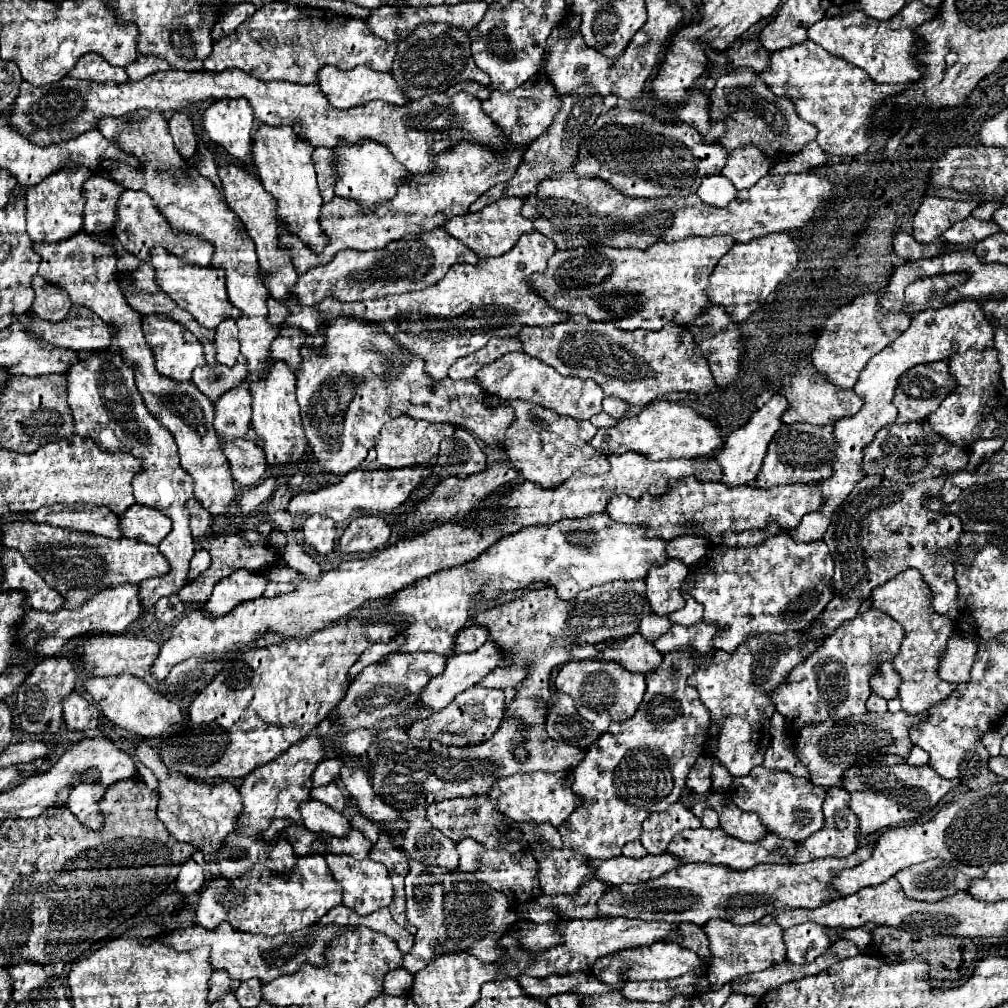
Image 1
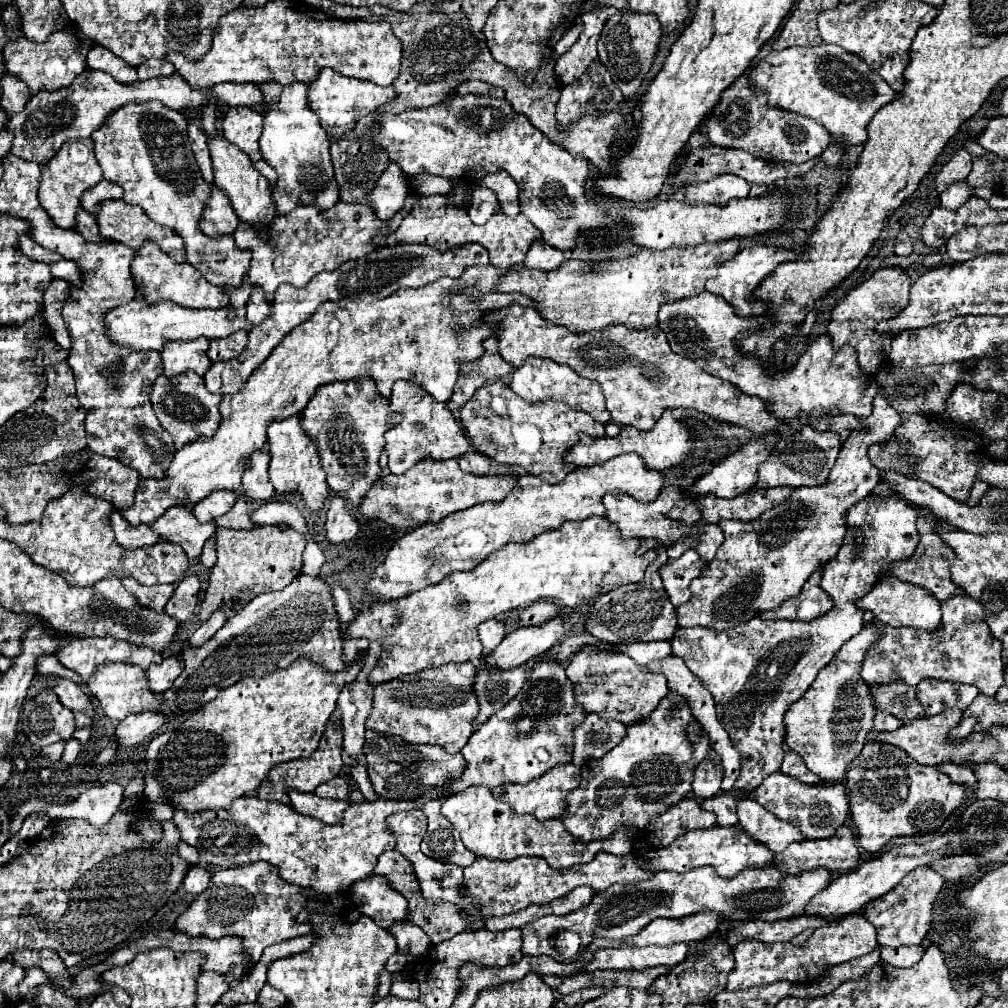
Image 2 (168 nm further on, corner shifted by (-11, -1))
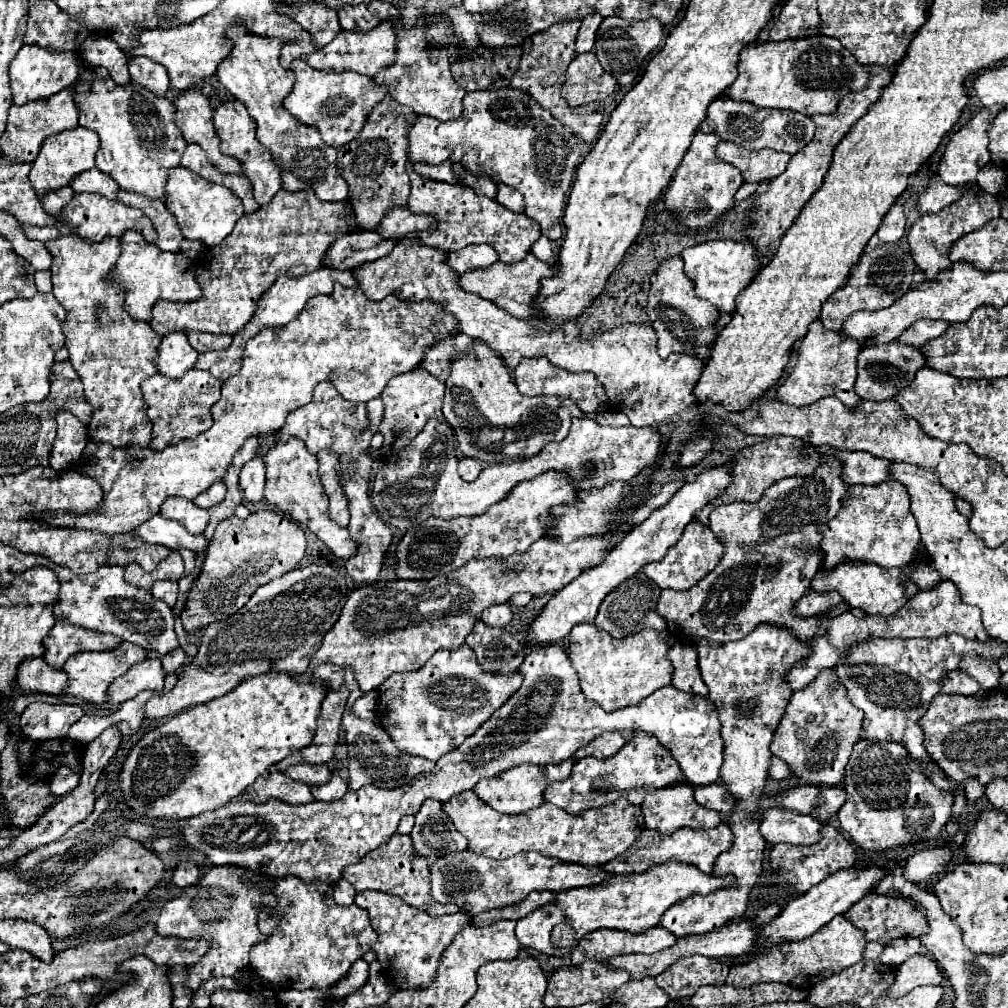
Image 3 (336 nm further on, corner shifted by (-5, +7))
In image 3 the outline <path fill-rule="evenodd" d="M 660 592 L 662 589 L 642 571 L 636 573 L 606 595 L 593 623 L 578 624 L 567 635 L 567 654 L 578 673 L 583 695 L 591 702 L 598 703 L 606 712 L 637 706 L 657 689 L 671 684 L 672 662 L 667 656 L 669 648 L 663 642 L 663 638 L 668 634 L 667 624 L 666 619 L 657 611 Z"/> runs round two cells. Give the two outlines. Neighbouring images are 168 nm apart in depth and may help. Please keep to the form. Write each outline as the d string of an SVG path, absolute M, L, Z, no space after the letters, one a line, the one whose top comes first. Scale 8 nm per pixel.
M642 571L636 573L606 595L600 604L593 625L608 632L614 638L634 635L634 633L639 633L642 630L665 631L667 630L666 619L663 619L657 611L660 592L662 589Z
M593 623L574 626L567 635L567 654L576 673L583 695L598 703L604 711L637 706L654 691L671 684L673 668L668 660L669 648L663 642L668 632L642 630L634 635L614 638Z

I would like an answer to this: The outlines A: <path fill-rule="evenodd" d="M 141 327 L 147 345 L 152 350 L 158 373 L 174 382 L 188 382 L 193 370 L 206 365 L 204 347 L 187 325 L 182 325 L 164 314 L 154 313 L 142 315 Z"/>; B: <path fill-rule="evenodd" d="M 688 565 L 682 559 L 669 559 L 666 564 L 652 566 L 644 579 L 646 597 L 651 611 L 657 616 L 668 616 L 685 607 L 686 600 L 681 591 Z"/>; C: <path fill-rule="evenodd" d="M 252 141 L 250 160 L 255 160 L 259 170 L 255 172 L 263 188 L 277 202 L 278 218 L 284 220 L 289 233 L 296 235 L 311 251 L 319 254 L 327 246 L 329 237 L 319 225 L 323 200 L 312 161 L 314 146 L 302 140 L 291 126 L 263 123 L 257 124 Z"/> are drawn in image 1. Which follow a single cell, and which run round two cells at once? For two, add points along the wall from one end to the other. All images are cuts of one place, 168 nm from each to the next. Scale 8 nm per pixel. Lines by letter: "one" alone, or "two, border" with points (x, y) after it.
A: one
B: one
C: one

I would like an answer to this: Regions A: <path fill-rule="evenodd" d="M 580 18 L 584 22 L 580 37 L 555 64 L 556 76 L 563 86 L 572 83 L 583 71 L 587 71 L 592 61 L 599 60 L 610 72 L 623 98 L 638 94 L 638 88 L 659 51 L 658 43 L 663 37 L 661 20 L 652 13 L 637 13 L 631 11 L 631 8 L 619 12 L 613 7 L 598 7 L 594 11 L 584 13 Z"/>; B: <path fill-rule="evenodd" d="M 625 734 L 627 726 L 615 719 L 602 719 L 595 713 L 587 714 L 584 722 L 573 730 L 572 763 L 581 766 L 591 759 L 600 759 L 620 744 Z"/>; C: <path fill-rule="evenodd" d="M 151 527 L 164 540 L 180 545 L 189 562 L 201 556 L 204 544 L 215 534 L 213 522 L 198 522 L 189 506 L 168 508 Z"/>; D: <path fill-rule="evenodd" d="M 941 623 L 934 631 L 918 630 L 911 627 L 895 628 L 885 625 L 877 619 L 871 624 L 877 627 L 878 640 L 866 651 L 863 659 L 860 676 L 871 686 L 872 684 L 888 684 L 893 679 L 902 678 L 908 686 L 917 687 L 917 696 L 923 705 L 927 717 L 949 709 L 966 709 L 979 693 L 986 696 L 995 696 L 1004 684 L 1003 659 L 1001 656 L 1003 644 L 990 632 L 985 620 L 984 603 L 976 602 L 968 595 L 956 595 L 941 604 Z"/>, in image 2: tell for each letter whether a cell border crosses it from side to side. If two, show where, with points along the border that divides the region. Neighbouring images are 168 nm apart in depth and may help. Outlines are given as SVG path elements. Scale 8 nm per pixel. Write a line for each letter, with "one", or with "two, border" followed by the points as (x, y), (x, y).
A: two, border (617, 12), (603, 25), (596, 44), (598, 59)
B: one
C: one
D: two, border (916, 686), (924, 678), (934, 678), (970, 683), (979, 692)

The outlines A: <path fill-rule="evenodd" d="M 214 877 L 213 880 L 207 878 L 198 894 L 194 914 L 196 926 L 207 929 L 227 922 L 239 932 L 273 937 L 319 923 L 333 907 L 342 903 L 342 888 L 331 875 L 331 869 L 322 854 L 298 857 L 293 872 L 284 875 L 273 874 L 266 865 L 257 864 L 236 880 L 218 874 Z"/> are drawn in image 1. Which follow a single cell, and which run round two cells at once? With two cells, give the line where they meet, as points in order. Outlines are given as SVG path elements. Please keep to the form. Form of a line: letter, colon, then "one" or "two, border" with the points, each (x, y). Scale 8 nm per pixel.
A: one

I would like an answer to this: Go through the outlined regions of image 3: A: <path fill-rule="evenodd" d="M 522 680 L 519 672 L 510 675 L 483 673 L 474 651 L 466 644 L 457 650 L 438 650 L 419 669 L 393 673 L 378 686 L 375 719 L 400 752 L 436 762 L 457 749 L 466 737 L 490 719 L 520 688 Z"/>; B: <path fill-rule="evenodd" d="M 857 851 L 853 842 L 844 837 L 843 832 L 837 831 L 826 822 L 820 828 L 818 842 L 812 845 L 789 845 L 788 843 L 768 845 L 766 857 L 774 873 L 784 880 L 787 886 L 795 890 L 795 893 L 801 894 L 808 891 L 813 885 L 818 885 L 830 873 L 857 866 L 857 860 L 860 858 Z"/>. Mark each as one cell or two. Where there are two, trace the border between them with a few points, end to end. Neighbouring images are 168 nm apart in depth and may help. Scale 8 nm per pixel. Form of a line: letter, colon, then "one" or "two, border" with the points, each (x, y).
A: one
B: one

